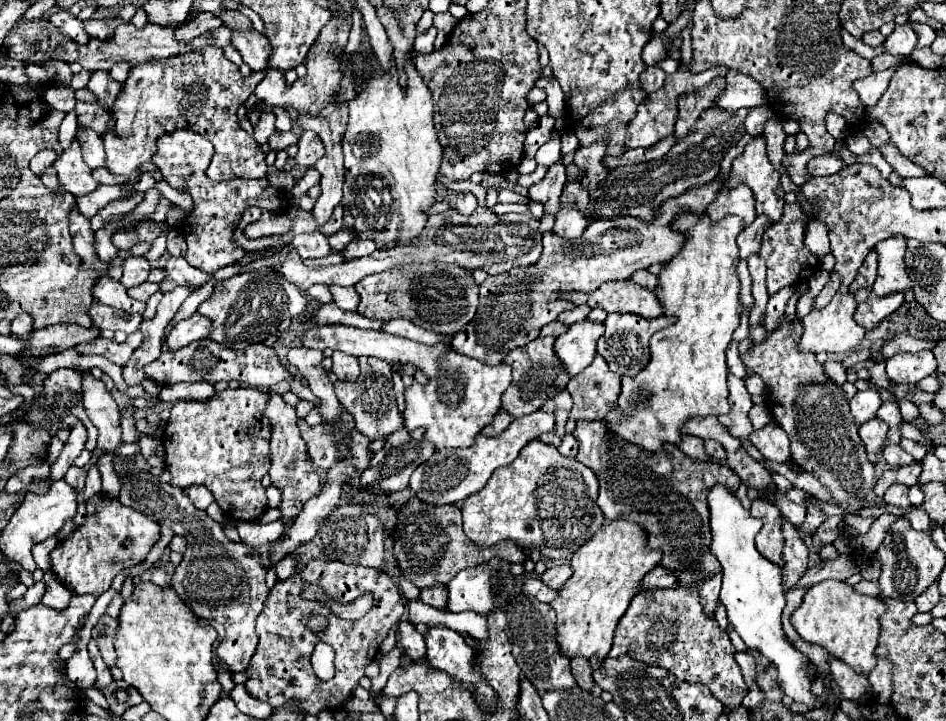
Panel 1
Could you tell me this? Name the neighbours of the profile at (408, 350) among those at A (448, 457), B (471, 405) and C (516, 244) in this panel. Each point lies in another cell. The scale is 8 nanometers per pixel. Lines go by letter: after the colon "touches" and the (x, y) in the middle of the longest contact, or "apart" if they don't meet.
A: apart
B: touches (439, 364)
C: apart

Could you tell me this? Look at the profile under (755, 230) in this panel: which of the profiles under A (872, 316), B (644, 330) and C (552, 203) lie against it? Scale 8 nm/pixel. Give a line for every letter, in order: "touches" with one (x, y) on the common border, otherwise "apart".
A: apart
B: apart
C: apart

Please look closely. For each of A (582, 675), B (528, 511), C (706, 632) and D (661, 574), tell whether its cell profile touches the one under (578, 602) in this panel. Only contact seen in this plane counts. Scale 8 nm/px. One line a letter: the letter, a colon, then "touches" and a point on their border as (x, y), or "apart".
A: touches (582, 656)
B: touches (586, 541)
C: touches (618, 621)
D: touches (645, 575)

